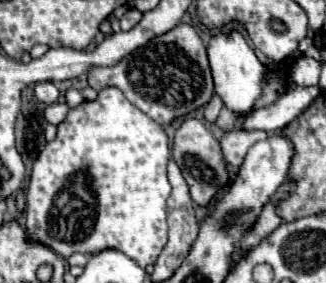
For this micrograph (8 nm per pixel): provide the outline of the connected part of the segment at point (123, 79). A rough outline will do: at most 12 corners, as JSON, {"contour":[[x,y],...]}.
{"contour":[[179,24],[115,66],[119,88],[161,126],[205,108],[213,78],[199,34]]}

